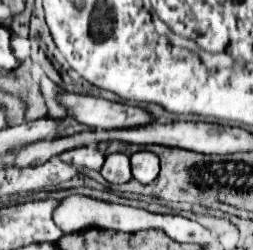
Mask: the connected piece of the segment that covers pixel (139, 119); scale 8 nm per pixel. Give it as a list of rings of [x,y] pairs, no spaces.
[[[64,92],[60,102],[68,108],[68,116],[96,130],[120,130],[136,128],[152,122],[152,116],[136,106],[108,102],[94,96],[80,96]]]

